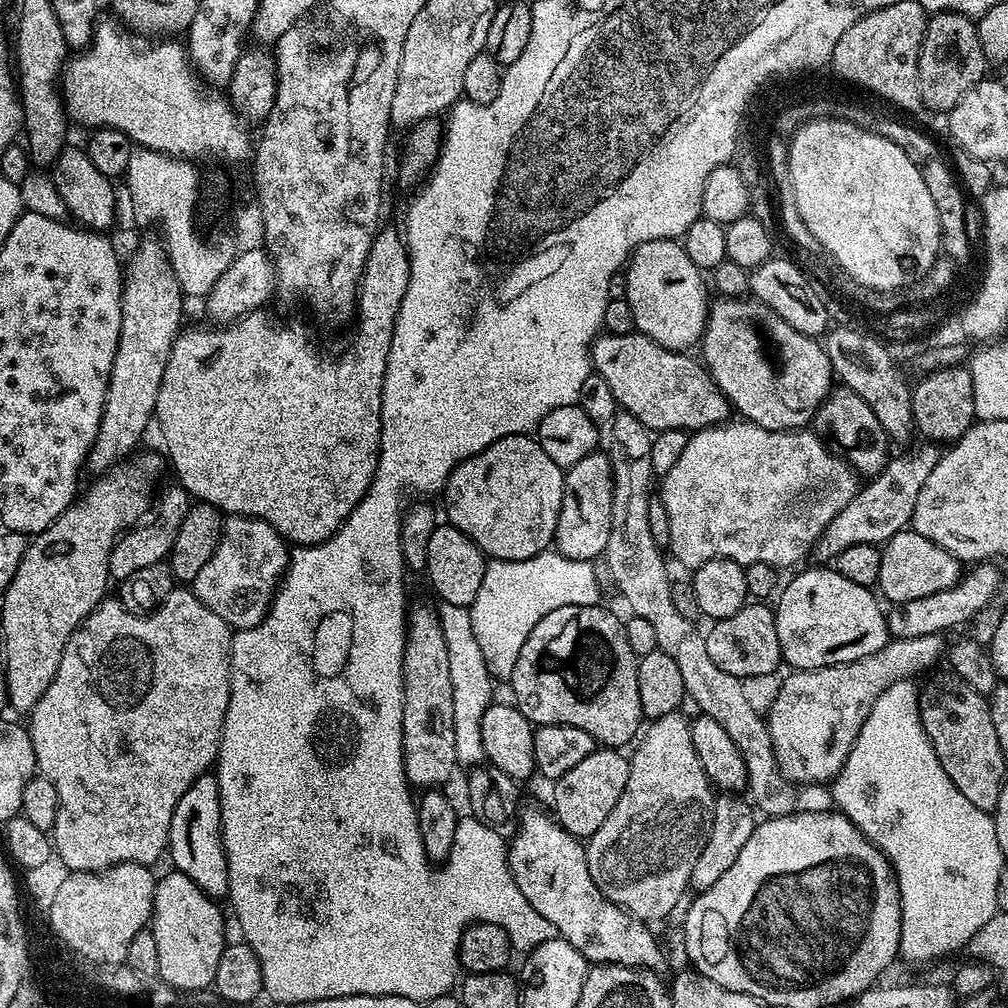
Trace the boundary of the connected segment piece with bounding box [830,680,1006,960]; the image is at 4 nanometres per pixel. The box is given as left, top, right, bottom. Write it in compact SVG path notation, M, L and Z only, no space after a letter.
M912 680L894 682L885 690L882 698L878 698L878 702L874 702L874 710L870 710L854 746L846 758L843 770L838 773L835 780L831 781L830 789L832 788L832 796L836 799L835 807L844 815L849 816L860 827L861 832L888 857L896 873L896 881L900 887L900 921L902 922L900 956L908 960L936 960L939 956L948 956L951 952L958 951L959 948L961 951L968 944L970 938L974 938L974 934L978 934L978 930L986 922L990 922L992 916L996 915L998 911L996 907L998 874L1006 866L1006 859L1002 850L998 848L993 817L989 813L978 810L978 806L973 806L958 790L958 786L954 786L954 782L950 782L946 770L942 770L942 766L934 754L934 746L924 733L924 727L920 721L920 693L917 685L914 685Z

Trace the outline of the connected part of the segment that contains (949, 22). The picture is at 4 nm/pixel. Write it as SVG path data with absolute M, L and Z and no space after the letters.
M938 12L928 17L928 25L924 31L924 44L920 47L920 57L918 58L918 82L920 83L920 102L925 109L932 112L947 114L952 111L952 107L974 86L979 80L985 79L986 70L990 65L986 54L982 50L982 42L978 38L976 29L977 21L971 16L963 16L961 12Z

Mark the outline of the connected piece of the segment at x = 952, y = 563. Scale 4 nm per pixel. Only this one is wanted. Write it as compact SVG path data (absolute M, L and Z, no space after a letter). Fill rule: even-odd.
M905 530L894 534L883 545L882 548L882 574L878 585L879 591L884 591L883 599L892 604L901 604L902 602L910 602L910 598L926 598L926 594L938 594L938 590L946 590L959 584L962 575L961 561L956 556L942 546L938 546L934 542L930 542L930 538L926 538L922 534Z

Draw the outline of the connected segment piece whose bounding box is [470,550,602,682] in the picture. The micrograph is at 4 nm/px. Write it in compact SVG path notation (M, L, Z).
M555 550L540 552L534 558L525 560L491 561L490 570L485 571L478 598L474 598L470 611L474 638L478 638L482 658L486 658L488 672L493 678L497 681L511 681L514 662L518 662L518 654L522 654L522 646L526 638L530 638L530 630L534 630L534 626L538 626L538 622L542 622L550 610L558 610L558 606L590 606L601 603L600 580L592 567L589 561L566 558Z

